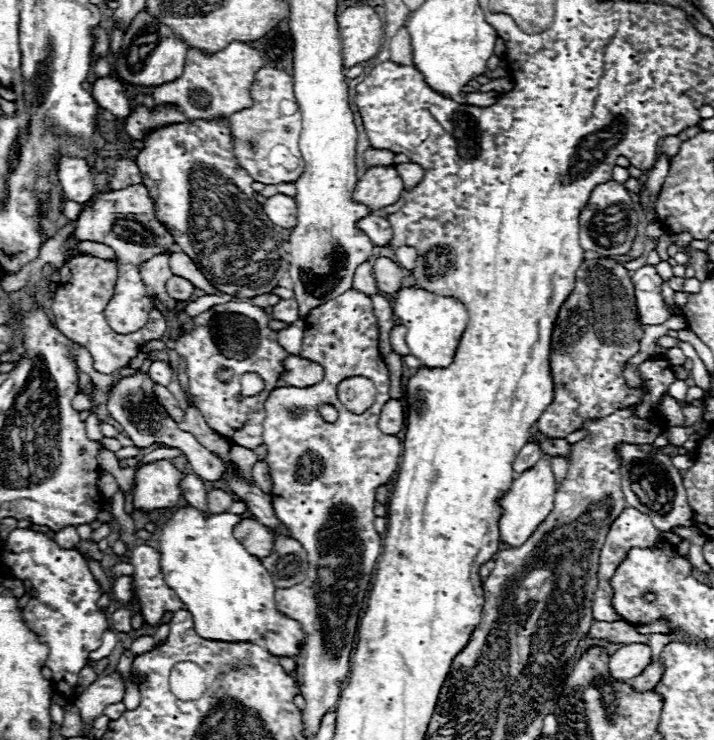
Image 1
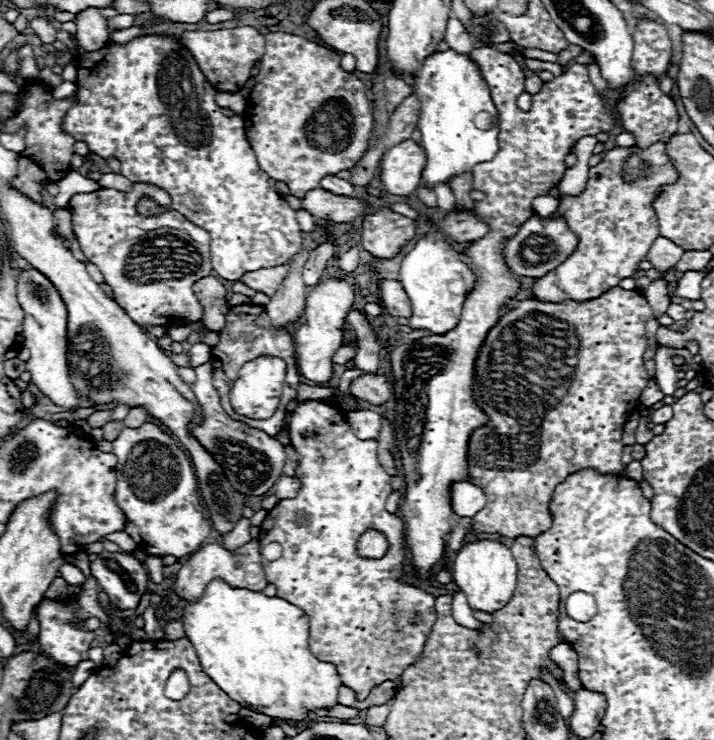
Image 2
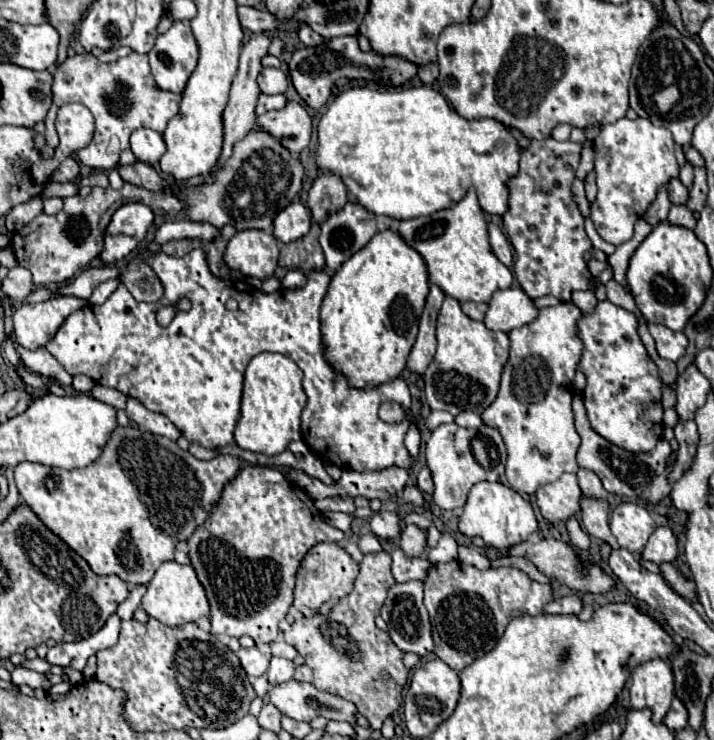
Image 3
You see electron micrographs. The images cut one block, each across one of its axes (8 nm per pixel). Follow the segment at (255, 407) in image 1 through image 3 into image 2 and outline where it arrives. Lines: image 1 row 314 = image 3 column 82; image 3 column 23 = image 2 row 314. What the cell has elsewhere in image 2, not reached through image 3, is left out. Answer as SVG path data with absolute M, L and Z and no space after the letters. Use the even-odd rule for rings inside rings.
M240 304L240 306L232 306L230 308L230 314L226 314L226 326L224 330L218 332L220 334L220 342L212 348L212 354L210 354L210 360L212 360L212 366L214 366L214 386L220 394L220 402L222 402L222 408L226 410L226 414L230 414L232 418L238 418L238 421L244 422L254 428L260 428L260 430L266 430L270 436L276 436L284 430L284 414L286 414L286 404L296 398L296 390L298 390L298 384L300 384L300 374L298 374L298 366L296 366L296 354L294 354L294 340L292 336L288 334L288 330L280 330L280 332L274 332L272 326L270 326L270 318L264 310L264 306L256 306L256 304ZM258 354L262 356L276 356L276 358L282 358L286 362L286 377L284 380L284 389L280 399L280 404L274 412L274 416L266 418L266 420L250 419L238 412L234 412L234 408L230 406L230 390L238 378L238 370L254 360Z

